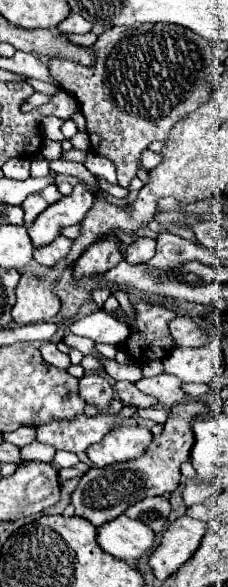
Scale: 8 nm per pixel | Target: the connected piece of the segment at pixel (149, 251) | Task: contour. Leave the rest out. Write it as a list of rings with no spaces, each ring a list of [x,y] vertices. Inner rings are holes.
[[[138,238],[134,244],[126,250],[126,262],[128,264],[146,264],[154,256],[156,242],[150,238]]]

